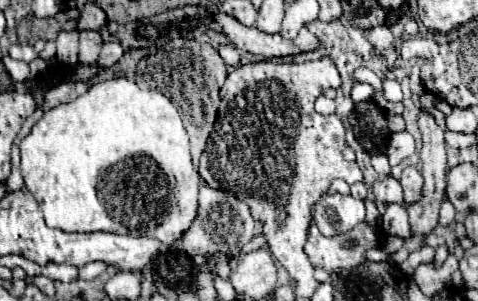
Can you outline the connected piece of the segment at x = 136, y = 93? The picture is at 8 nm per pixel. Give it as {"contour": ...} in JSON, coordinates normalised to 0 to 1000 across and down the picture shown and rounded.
{"contour":[[[247,256],[230,269],[209,269],[197,276],[176,316],[146,342],[126,342],[121,355],[105,362],[92,375],[92,389],[67,422],[67,435],[42,468],[42,515],[46,515],[46,588],[59,621],[59,635],[75,654],[92,734],[100,754],[130,761],[142,774],[192,774],[192,767],[226,767],[226,774],[247,774],[247,781],[280,781],[280,787],[322,787],[335,794],[339,807],[372,807],[381,781],[397,761],[397,741],[414,714],[414,621],[418,621],[418,588],[397,535],[397,482],[393,482],[393,449],[381,415],[381,395],[368,369],[368,355],[347,329],[335,302],[297,302],[280,269]]]}

